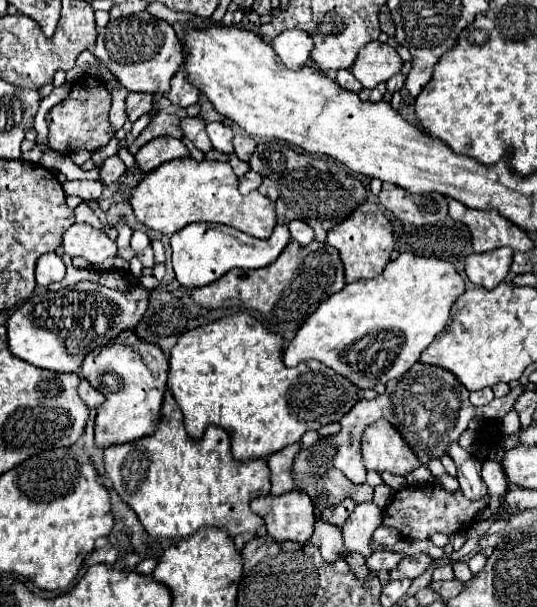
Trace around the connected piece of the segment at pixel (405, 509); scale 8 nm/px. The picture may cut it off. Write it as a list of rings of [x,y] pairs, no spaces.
[[[429,483],[425,487],[405,487],[397,491],[393,501],[385,507],[383,525],[397,529],[407,539],[429,539],[433,533],[453,535],[453,533],[465,531],[475,521],[477,513],[489,505],[489,499],[491,495],[471,501],[461,493],[461,489],[457,489],[455,493],[449,493],[435,483]]]

